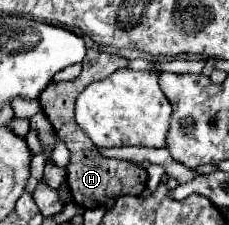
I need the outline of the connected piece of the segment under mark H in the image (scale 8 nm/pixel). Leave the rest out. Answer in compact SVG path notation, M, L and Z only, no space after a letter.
M87 49L87 55L83 59L83 71L77 79L65 81L65 83L49 83L49 87L45 87L45 91L39 95L41 111L47 115L47 119L51 121L51 125L55 129L55 135L67 145L67 149L71 153L71 161L67 165L67 185L69 185L73 201L83 209L103 207L109 199L115 199L119 195L141 195L147 187L145 167L129 163L129 161L105 159L97 151L97 147L91 143L91 139L77 127L77 123L73 119L73 107L75 107L77 95L89 83L105 79L113 71L117 71L121 67L127 67L127 65L129 65L129 59L125 59L121 55L111 55L111 53L97 51L97 49Z

